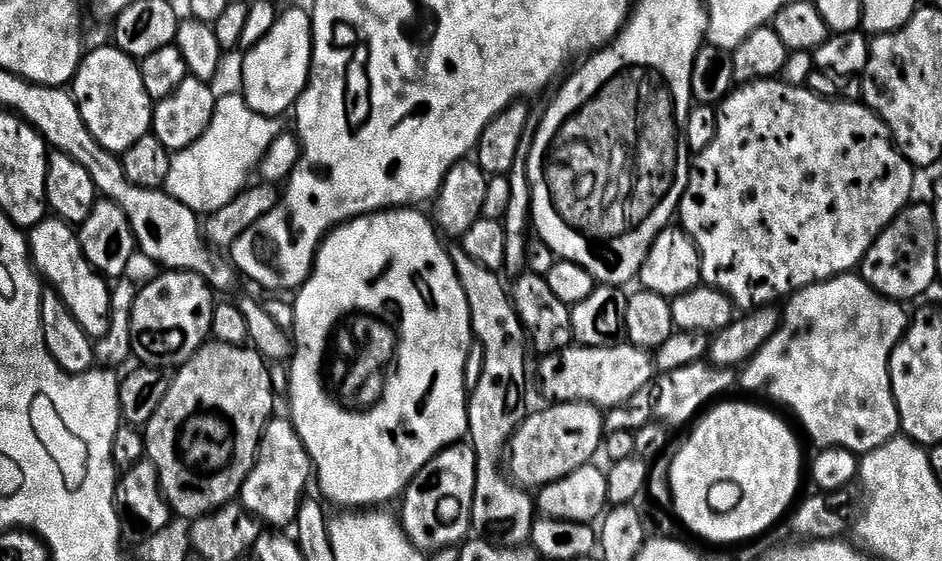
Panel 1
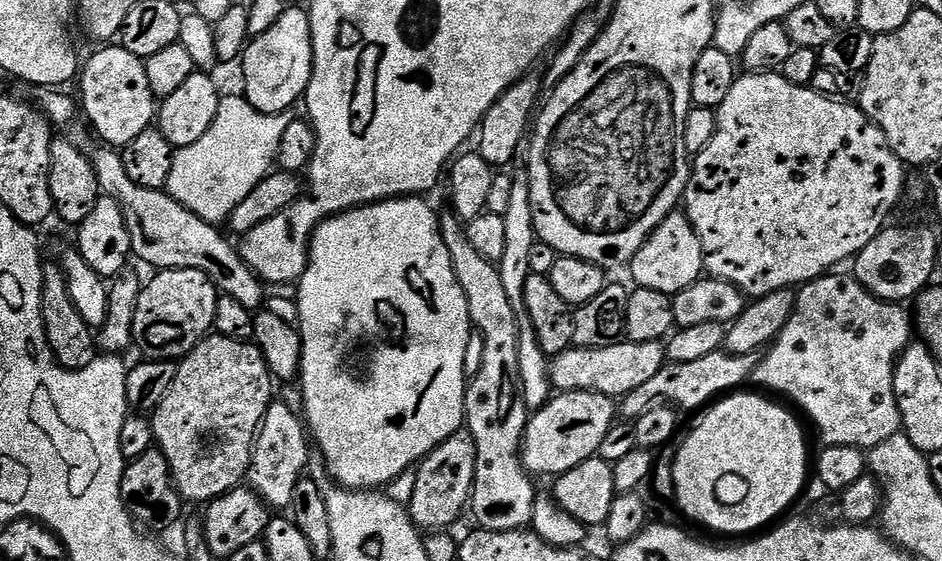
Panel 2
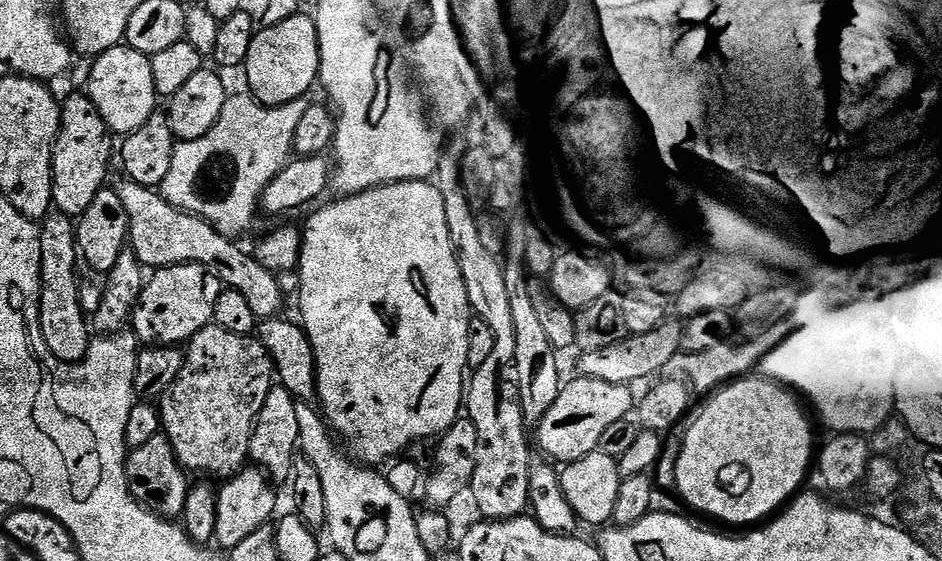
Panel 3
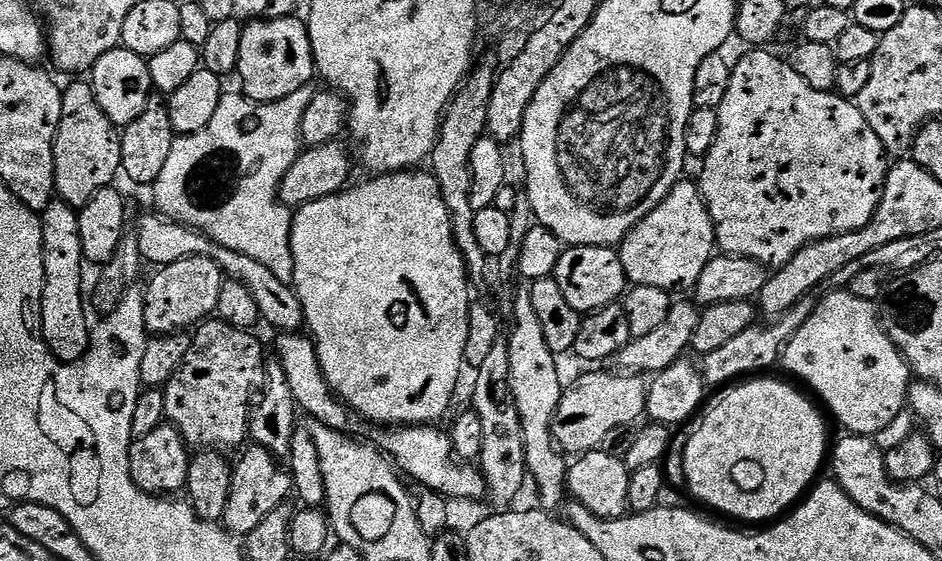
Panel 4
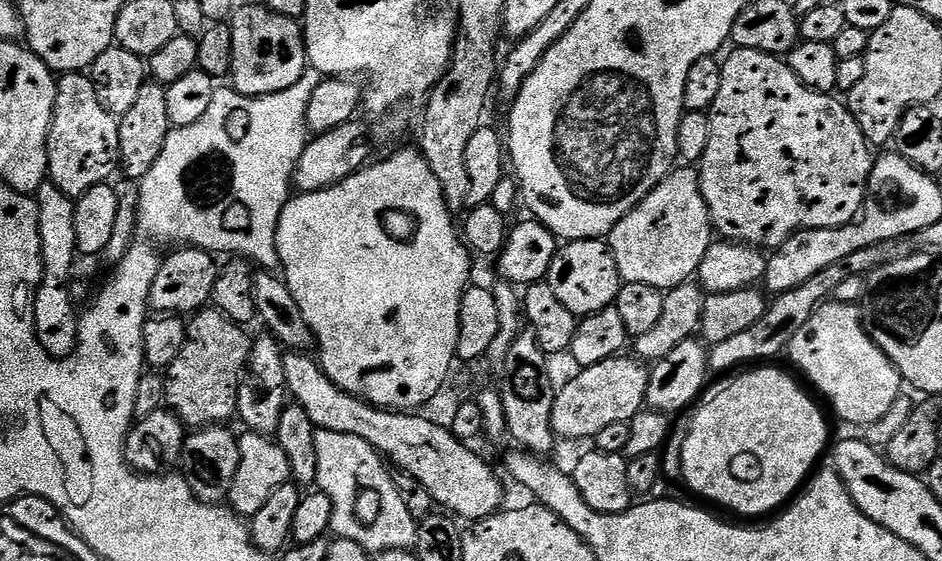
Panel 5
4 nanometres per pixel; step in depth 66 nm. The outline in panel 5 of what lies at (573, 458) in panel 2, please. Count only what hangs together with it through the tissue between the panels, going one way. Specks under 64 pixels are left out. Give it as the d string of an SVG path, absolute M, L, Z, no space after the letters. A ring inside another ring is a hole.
M621 354L614 360L598 362L598 366L581 368L578 376L569 385L555 393L552 429L557 437L566 439L595 438L599 432L606 430L606 426L614 426L614 422L627 424L642 411L648 398L649 369L639 359L627 360L626 357L627 355Z

